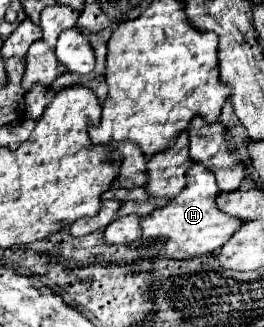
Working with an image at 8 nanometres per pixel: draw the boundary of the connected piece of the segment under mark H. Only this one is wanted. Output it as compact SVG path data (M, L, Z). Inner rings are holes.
M194 164L192 168L196 168L196 176L186 174L188 184L184 186L184 190L166 206L156 208L150 216L142 218L140 222L142 230L156 230L156 238L144 238L144 244L136 246L140 254L150 254L158 250L160 258L174 258L174 260L212 254L242 226L240 218L222 214L216 208L216 196L220 190L216 186L214 174L202 164Z

